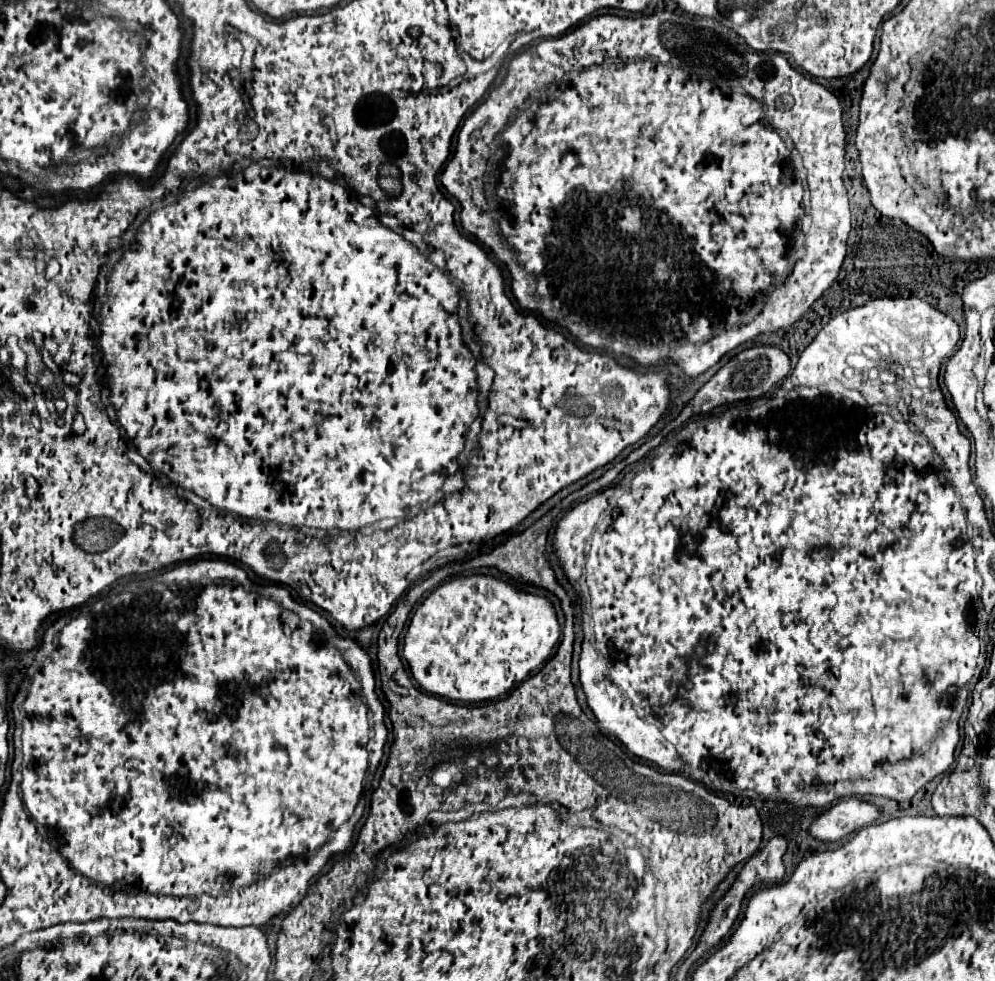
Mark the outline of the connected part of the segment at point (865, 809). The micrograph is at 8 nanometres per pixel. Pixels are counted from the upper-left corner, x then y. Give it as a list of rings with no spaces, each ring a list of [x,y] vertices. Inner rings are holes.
[[[855,797],[841,799],[831,809],[817,815],[807,833],[809,837],[817,841],[839,841],[841,837],[847,837],[849,833],[871,825],[879,817],[879,811],[865,801],[859,801]]]

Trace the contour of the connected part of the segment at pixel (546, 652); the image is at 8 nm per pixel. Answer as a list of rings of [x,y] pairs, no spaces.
[[[465,575],[453,577],[451,581],[439,585],[417,607],[405,633],[403,655],[411,667],[415,681],[425,691],[453,701],[477,703],[485,699],[497,699],[509,693],[509,689],[517,687],[533,669],[549,659],[559,637],[561,627],[557,621],[557,613],[553,609],[553,603],[545,595],[521,591],[515,581],[505,577]]]

